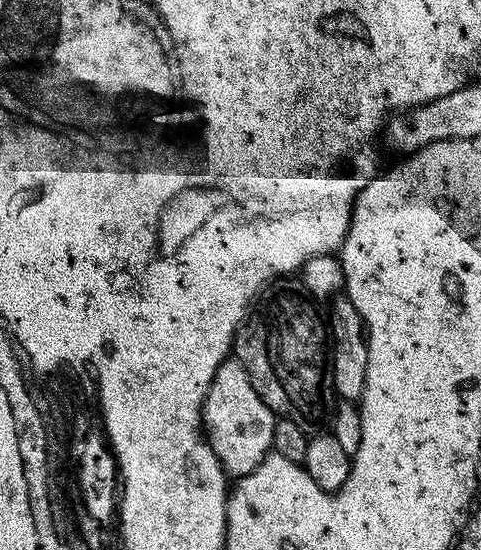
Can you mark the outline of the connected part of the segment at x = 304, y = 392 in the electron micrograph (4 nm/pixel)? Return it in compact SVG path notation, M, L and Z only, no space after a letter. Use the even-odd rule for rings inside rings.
M276 280L258 298L253 312L235 332L233 346L234 360L239 361L241 367L245 367L253 391L261 395L261 399L271 408L276 418L297 423L308 431L330 426L337 406L331 365L331 334L328 322L319 314L319 309L315 305L318 305L316 298L311 296L311 292L305 288L302 280Z

